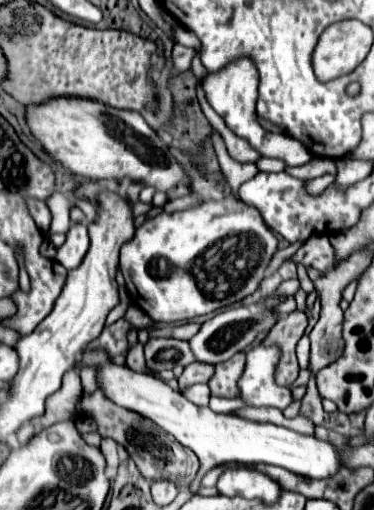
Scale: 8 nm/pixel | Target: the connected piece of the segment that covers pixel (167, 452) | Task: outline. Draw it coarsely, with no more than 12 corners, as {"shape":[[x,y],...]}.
{"shape":[[100,389],[84,395],[98,433],[126,447],[148,479],[178,487],[200,461],[152,421],[114,405]]}

